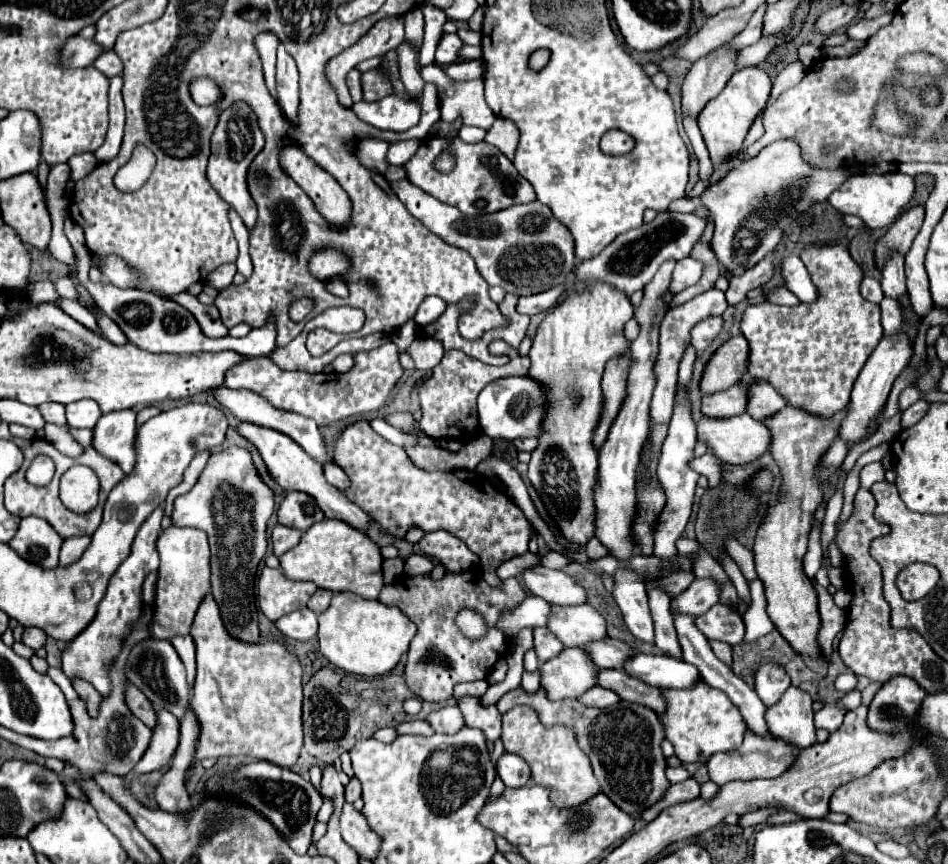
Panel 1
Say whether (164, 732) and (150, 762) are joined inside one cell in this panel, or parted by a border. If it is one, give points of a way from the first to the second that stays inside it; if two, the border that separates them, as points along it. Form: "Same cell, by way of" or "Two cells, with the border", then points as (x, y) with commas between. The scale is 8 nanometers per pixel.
Same cell, by way of (159, 746)

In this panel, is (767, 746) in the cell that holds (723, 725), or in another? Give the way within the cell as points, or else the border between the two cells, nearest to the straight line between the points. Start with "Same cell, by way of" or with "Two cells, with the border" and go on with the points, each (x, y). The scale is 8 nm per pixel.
Two cells, with the border (705, 765), (715, 753), (740, 748), (743, 744), (745, 733), (748, 730)

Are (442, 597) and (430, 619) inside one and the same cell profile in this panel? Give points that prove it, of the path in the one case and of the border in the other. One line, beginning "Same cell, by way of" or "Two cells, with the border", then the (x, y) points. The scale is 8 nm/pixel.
Same cell, by way of (438, 609)

